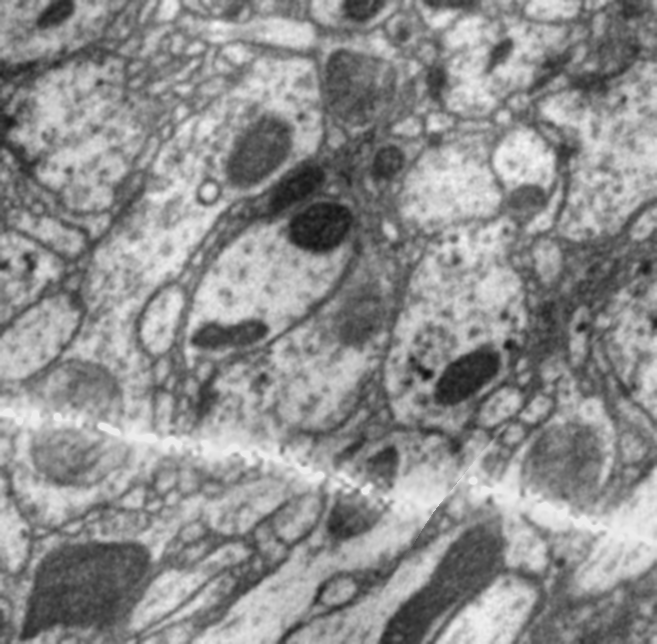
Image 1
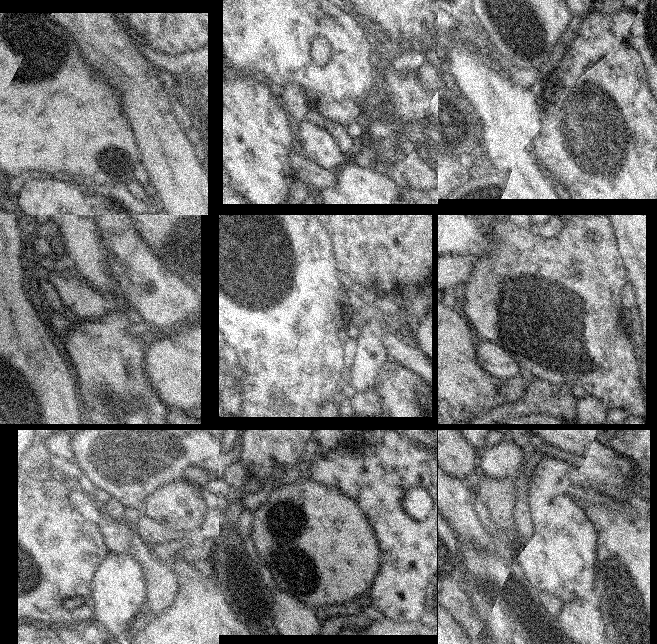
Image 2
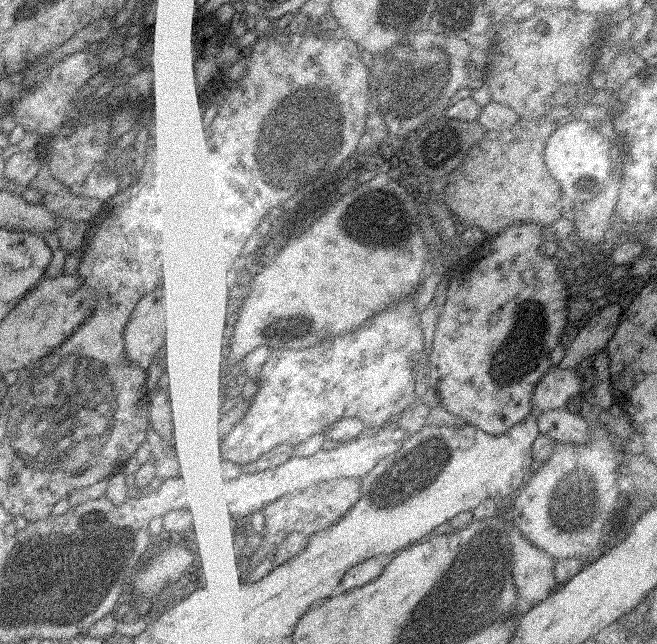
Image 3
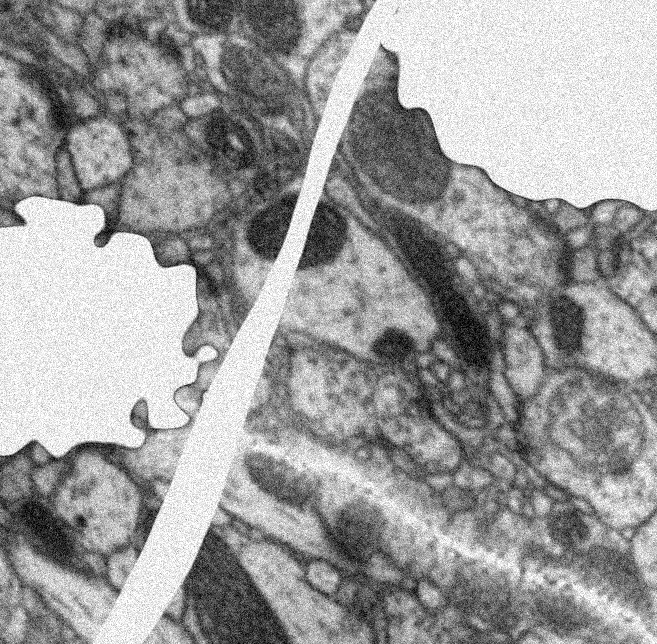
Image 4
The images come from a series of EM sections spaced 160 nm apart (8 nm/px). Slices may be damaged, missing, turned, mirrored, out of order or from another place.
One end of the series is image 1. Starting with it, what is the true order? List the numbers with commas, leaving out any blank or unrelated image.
1, 3, 4, 2

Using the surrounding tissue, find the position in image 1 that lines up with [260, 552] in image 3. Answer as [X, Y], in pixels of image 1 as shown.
[246, 569]

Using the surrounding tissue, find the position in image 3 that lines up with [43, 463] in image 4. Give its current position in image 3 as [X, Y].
[607, 472]

